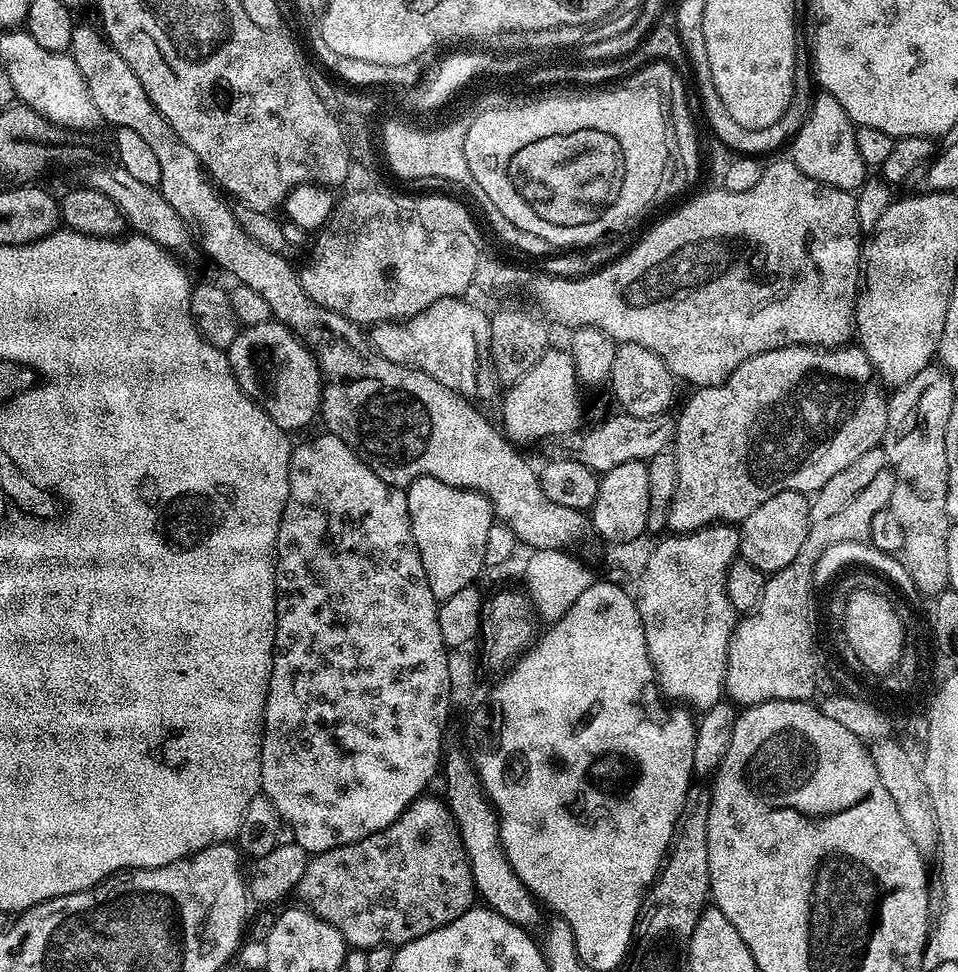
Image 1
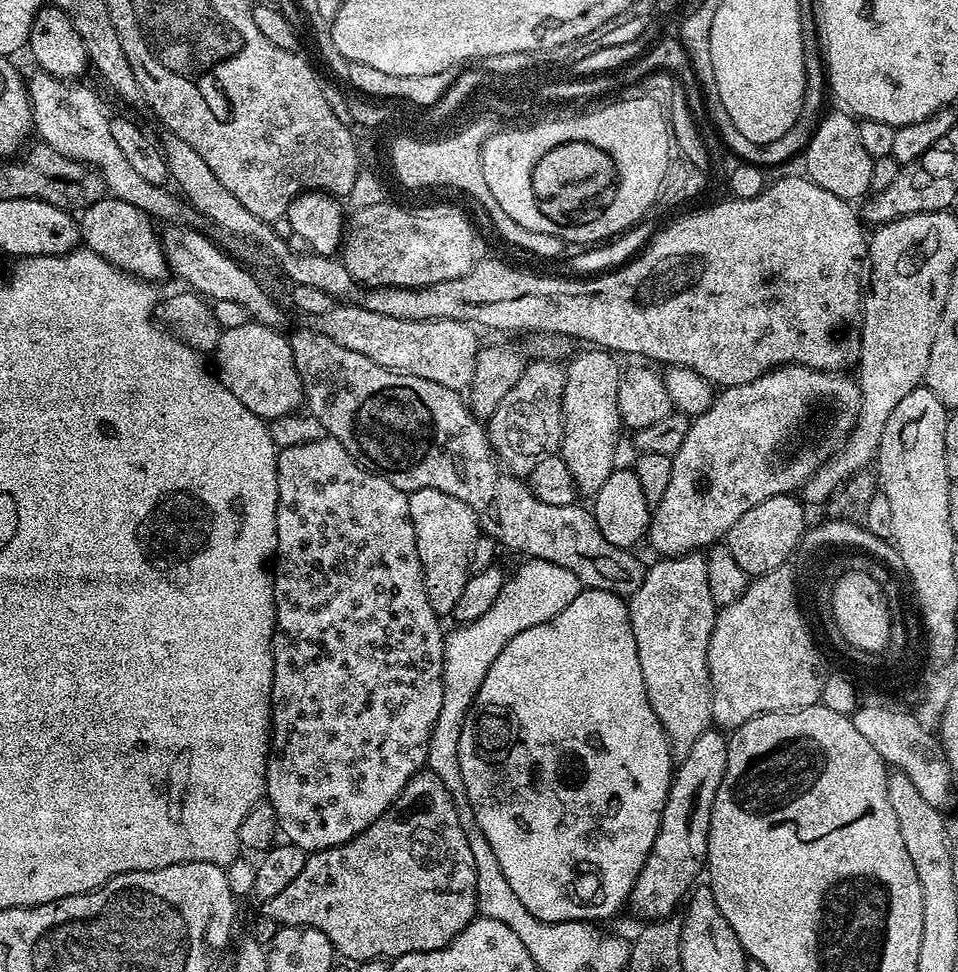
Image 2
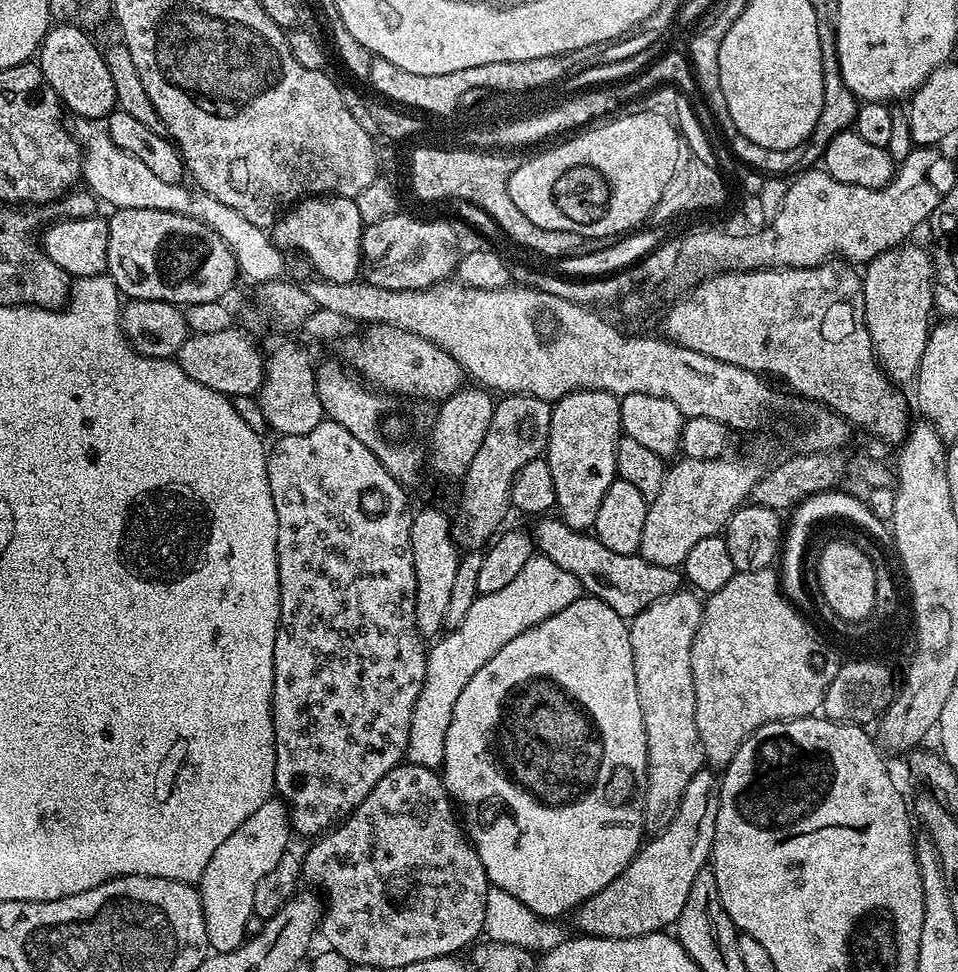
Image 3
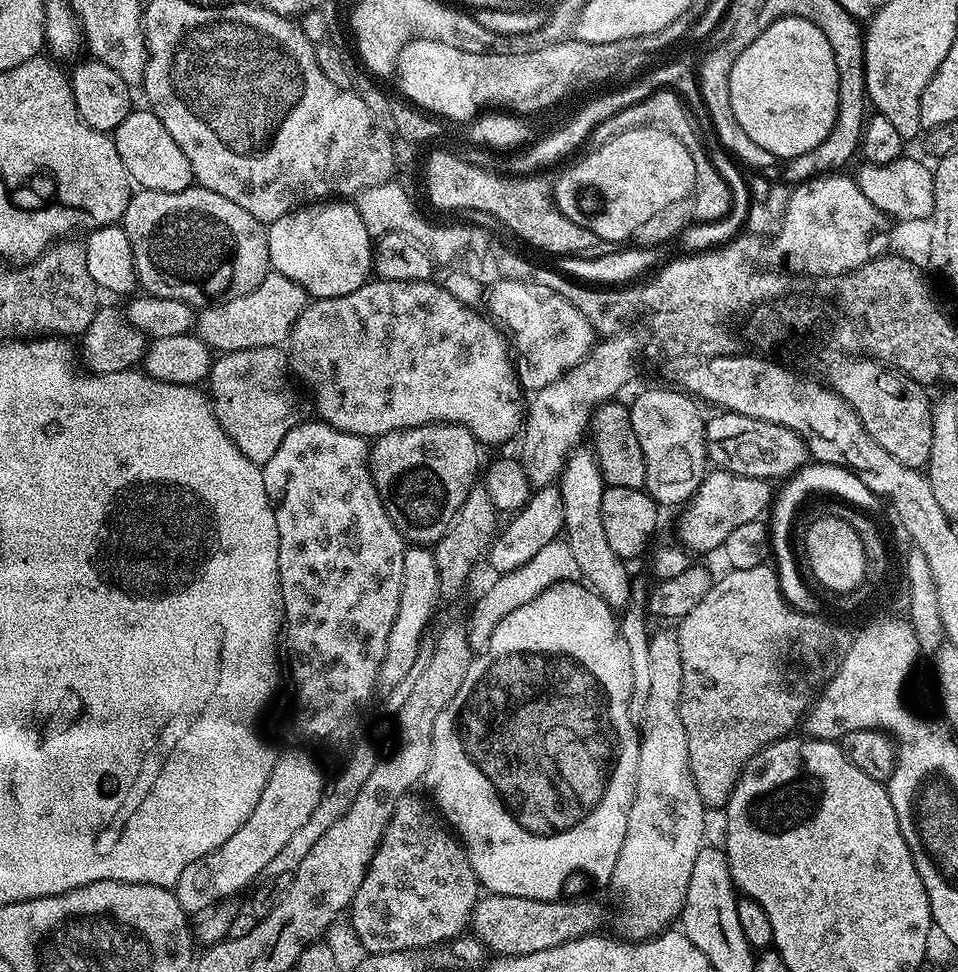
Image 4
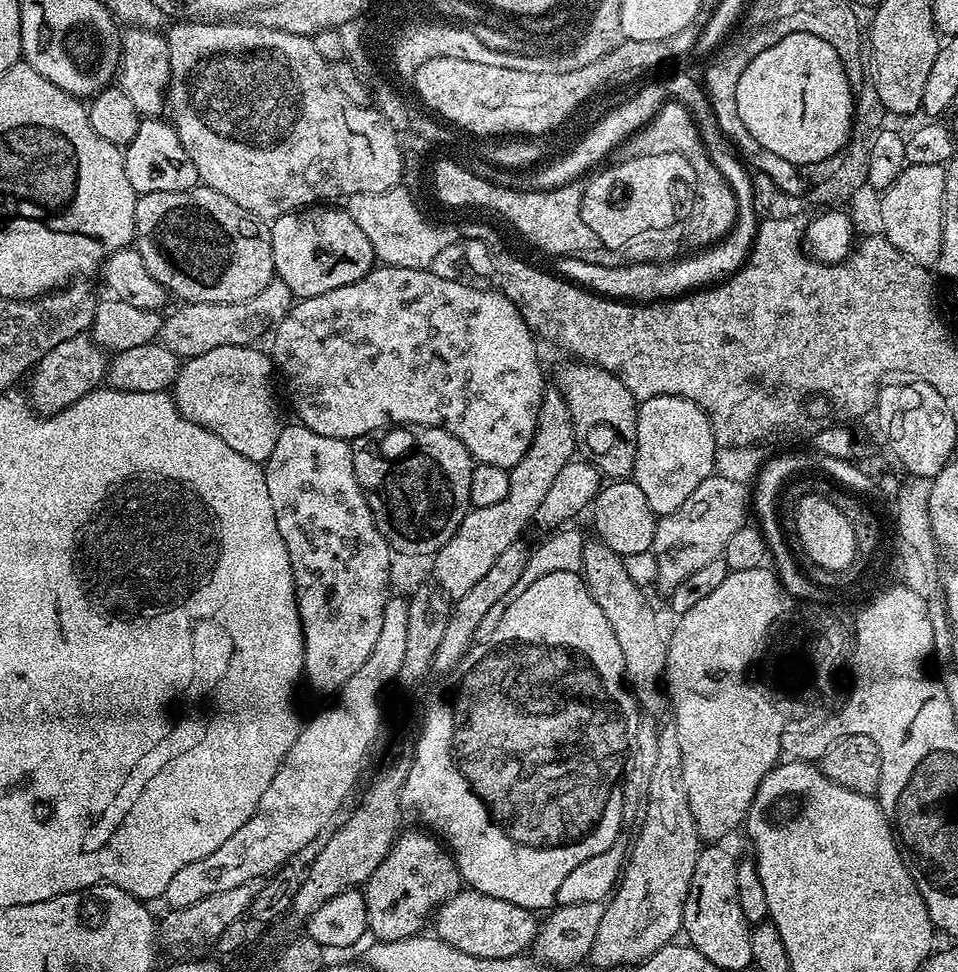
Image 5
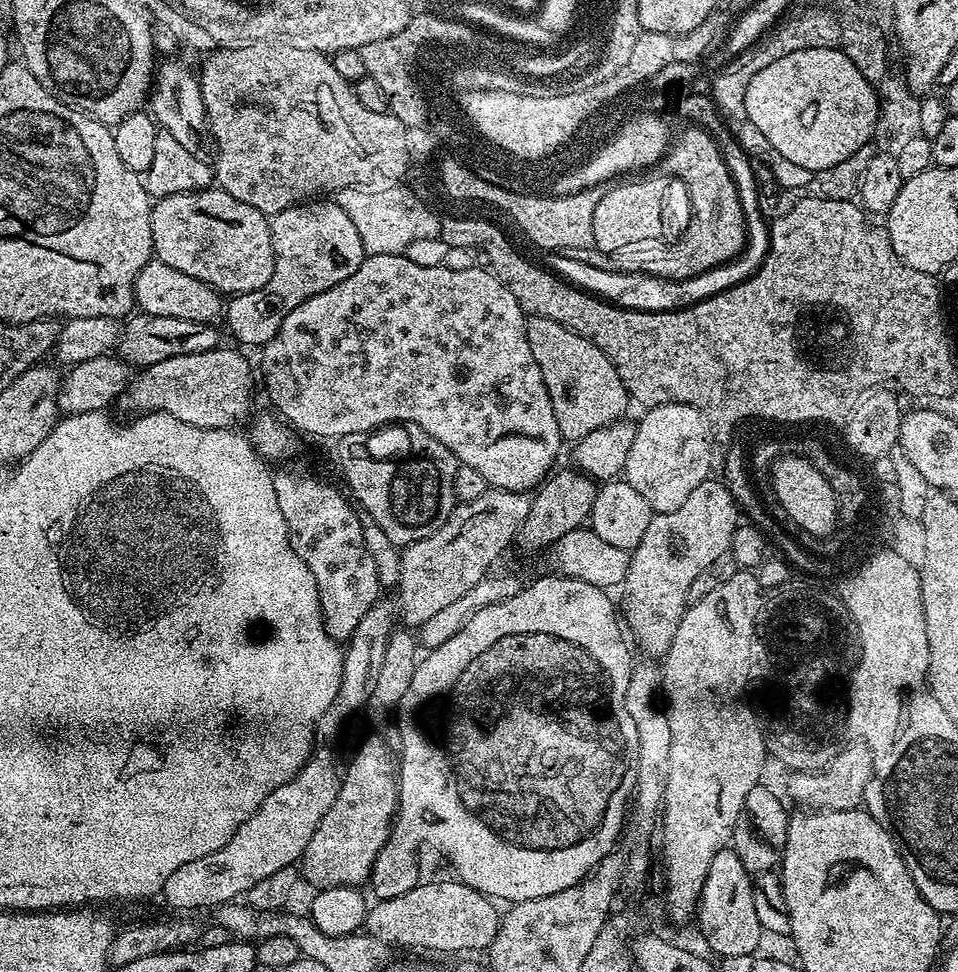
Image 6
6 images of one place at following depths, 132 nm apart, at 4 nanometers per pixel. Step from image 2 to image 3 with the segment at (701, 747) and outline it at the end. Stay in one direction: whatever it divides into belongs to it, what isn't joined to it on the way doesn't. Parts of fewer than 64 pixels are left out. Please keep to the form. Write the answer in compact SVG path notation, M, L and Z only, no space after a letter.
M705 766L686 782L686 794L682 794L682 802L678 806L678 814L662 831L655 833L636 853L635 858L610 882L610 886L602 886L598 894L586 898L575 910L577 933L598 938L638 938L646 934L663 932L671 929L682 914L682 906L686 906L686 897L690 895L690 886L694 886L694 878L705 871L712 855L714 842L714 826L718 822L718 806L720 805L720 780L711 767Z

